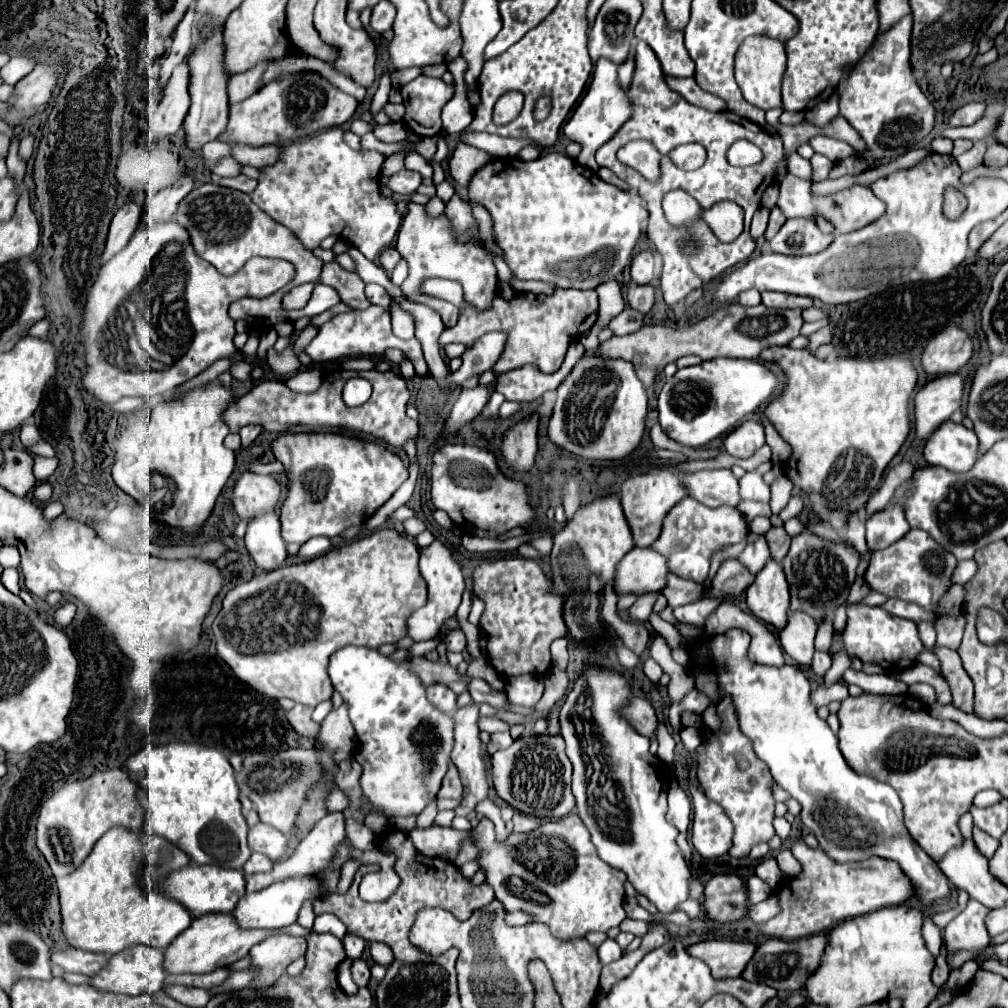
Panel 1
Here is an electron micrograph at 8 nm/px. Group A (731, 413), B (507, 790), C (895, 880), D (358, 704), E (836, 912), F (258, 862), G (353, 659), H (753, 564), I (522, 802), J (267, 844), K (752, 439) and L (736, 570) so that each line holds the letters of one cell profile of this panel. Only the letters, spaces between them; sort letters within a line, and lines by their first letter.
A
B I
C E
D G
F
H
J
K
L

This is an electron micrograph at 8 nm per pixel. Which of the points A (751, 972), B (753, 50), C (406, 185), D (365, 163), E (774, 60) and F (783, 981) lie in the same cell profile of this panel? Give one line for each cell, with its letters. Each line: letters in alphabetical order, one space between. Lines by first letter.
A F
B E
C
D

